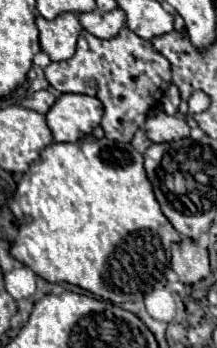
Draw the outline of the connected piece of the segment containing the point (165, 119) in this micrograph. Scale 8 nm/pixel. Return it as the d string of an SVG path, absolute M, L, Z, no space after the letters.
M158 111L154 117L146 119L142 129L154 143L170 143L174 139L190 137L190 127L182 117L170 117L162 111Z

